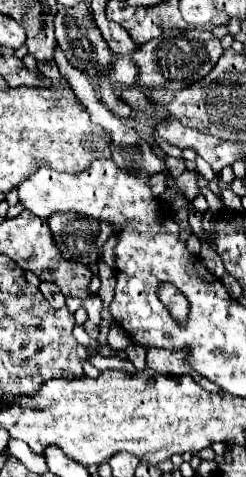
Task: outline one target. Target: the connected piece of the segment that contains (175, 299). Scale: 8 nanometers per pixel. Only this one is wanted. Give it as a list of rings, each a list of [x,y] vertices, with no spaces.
[[[162,282],[160,290],[156,294],[158,294],[160,302],[168,308],[172,318],[176,318],[176,322],[188,320],[188,300],[180,294],[180,290],[176,290],[176,286],[172,286],[170,282]]]

